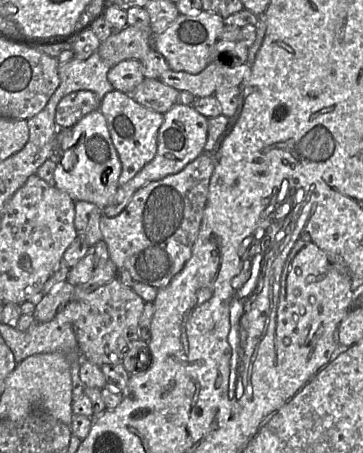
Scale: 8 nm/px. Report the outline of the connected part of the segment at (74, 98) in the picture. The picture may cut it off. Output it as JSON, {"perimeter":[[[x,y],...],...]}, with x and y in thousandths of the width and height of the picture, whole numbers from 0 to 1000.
{"perimeter":[[[223,199],[187,208],[163,225],[152,269],[163,285],[193,285],[231,256],[273,243],[278,223],[251,201]]]}

